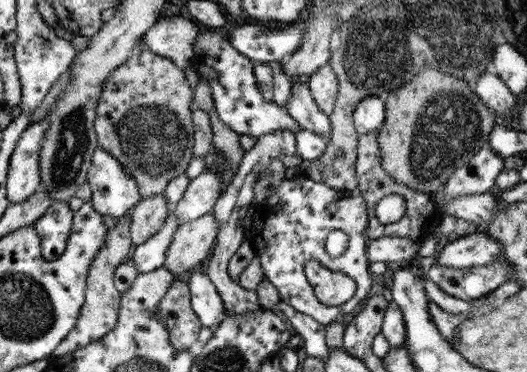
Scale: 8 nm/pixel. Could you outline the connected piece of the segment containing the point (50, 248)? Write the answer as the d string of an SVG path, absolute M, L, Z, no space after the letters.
M55 201L31 224L40 235L42 250L47 259L56 259L67 246L73 210L67 201Z

